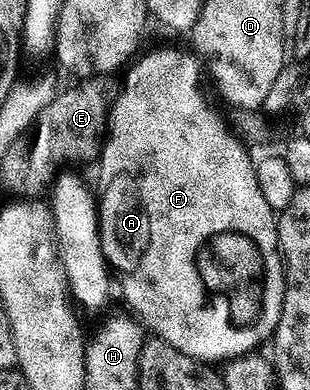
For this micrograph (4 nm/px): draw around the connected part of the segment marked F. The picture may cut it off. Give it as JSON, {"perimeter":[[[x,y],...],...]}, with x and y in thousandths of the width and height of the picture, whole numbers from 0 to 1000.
{"perimeter":[[[516,123],[506,133],[477,133],[458,144],[410,177],[413,200],[397,203],[371,244],[368,264],[358,269],[345,359],[316,403],[316,410],[348,410],[348,421],[413,421],[413,431],[426,431],[426,441],[452,451],[452,482],[465,482],[465,513],[477,513],[477,533],[490,533],[490,636],[477,636],[477,667],[465,667],[465,728],[413,728],[410,759],[426,759],[426,777],[410,787],[487,849],[494,841],[503,849],[494,854],[513,869],[532,872],[548,887],[587,897],[587,908],[623,913],[632,923],[732,928],[752,923],[758,913],[797,913],[816,897],[835,895],[826,890],[848,872],[855,879],[890,849],[890,828],[916,782],[916,679],[890,610],[894,546],[871,528],[871,518],[858,518],[858,505],[832,479],[826,423],[816,403],[800,403],[803,382],[787,359],[748,336],[732,305],[719,295],[706,297],[645,238],[652,174],[635,146],[616,131],[577,133],[568,123]]]}

